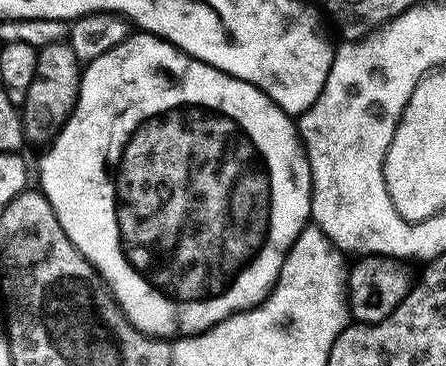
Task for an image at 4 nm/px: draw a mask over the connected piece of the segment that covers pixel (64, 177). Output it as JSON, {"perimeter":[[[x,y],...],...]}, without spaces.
{"perimeter":[[[132,34],[128,39],[121,42],[118,46],[114,46],[114,50],[110,50],[106,54],[102,54],[98,58],[87,61],[86,67],[83,69],[80,77],[80,93],[76,95],[76,105],[72,107],[72,112],[65,120],[63,128],[56,133],[54,139],[47,145],[44,157],[40,160],[40,184],[44,196],[50,202],[50,206],[54,210],[54,214],[58,218],[58,222],[62,226],[62,230],[66,230],[66,234],[70,238],[70,242],[74,242],[74,246],[78,249],[92,265],[100,273],[101,280],[108,286],[109,292],[116,300],[116,305],[124,312],[124,316],[130,323],[140,332],[145,332],[153,338],[183,338],[185,336],[196,336],[200,332],[205,332],[208,328],[213,328],[215,324],[220,324],[228,316],[235,316],[237,312],[247,312],[250,308],[255,308],[268,297],[268,293],[272,291],[276,285],[276,280],[280,276],[280,271],[284,265],[284,260],[288,257],[288,252],[294,246],[294,242],[298,238],[298,234],[302,231],[305,224],[309,223],[312,214],[312,171],[308,165],[308,153],[305,152],[303,143],[298,135],[297,125],[294,123],[293,117],[282,111],[275,102],[268,97],[265,92],[261,92],[259,88],[255,88],[252,84],[247,84],[245,80],[240,80],[236,76],[227,76],[222,70],[218,70],[214,66],[210,66],[201,60],[195,60],[187,52],[182,52],[175,48],[174,45],[162,40],[158,36],[151,34]]]}

